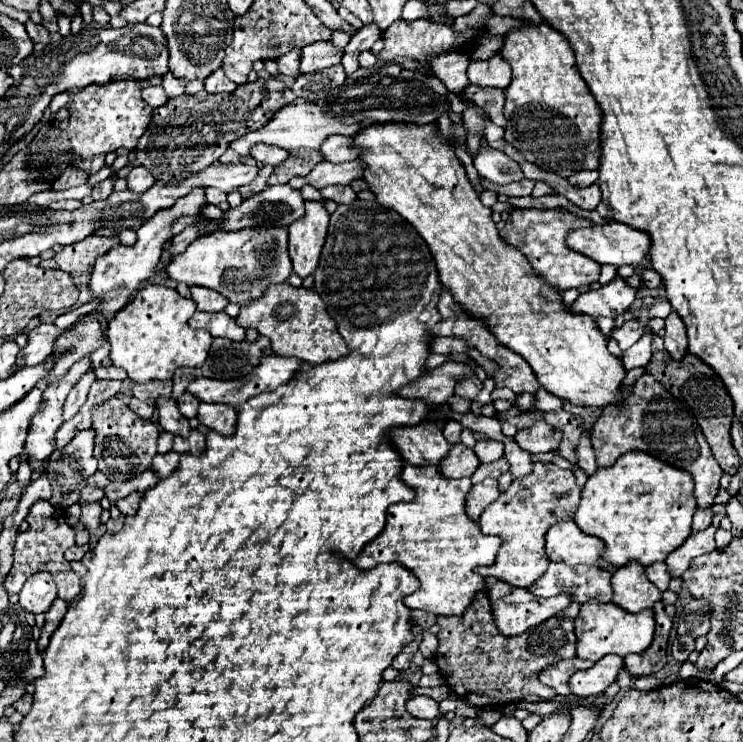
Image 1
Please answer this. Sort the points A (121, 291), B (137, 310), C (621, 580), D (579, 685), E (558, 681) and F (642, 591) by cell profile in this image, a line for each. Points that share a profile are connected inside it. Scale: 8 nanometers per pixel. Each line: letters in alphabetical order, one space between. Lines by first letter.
A
B
C F
D
E

